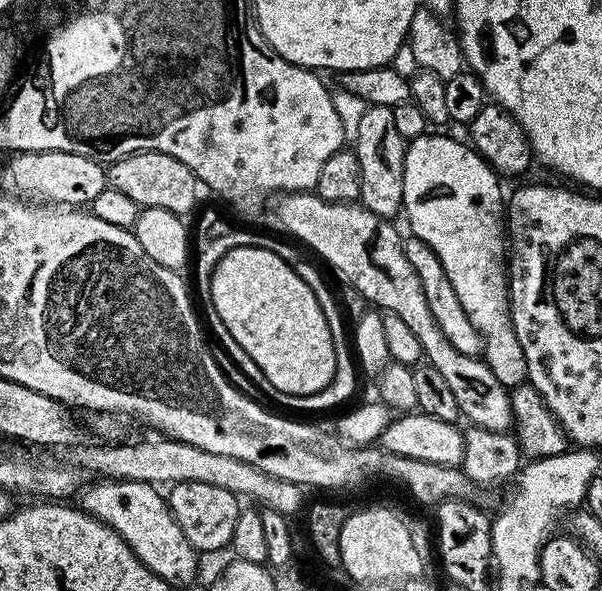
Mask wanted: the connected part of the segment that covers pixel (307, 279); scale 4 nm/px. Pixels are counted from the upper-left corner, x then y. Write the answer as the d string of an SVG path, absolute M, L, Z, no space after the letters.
M218 211L204 212L203 215L195 221L194 227L192 223L192 267L194 263L194 283L198 286L196 299L199 304L201 304L200 302L202 302L203 305L209 304L210 282L206 280L206 275L212 275L218 262L228 253L232 253L232 249L236 249L237 247L268 249L268 253L276 253L276 257L283 259L283 261L294 270L296 277L300 277L300 281L304 281L304 285L308 285L308 289L312 289L312 297L316 297L316 301L320 305L320 313L324 313L324 321L328 321L328 329L332 333L332 345L336 353L336 373L332 377L330 384L322 391L317 391L311 395L289 395L283 391L278 391L276 385L272 385L272 381L268 381L264 377L264 373L260 373L260 369L254 364L252 357L248 357L248 353L244 353L244 349L240 349L240 345L236 345L236 341L230 338L228 329L224 329L224 325L218 315L213 313L207 314L207 324L205 323L205 326L208 328L208 331L208 326L210 326L211 333L222 342L222 347L226 350L227 357L234 362L235 369L238 370L248 382L254 383L255 389L263 395L263 397L261 396L263 400L271 399L271 401L275 403L273 406L277 408L279 412L297 413L302 417L310 417L313 411L330 411L333 407L338 407L341 403L348 402L354 395L354 386L358 383L359 372L356 370L356 359L352 354L352 339L348 334L348 323L346 327L345 321L342 320L342 311L338 308L338 303L334 300L334 295L330 292L329 285L322 280L321 273L318 272L308 260L302 259L301 253L297 251L299 248L295 246L293 242L287 241L285 238L282 239L273 239L272 236L265 235L262 231L249 231L246 227L237 227L232 220L225 219Z

